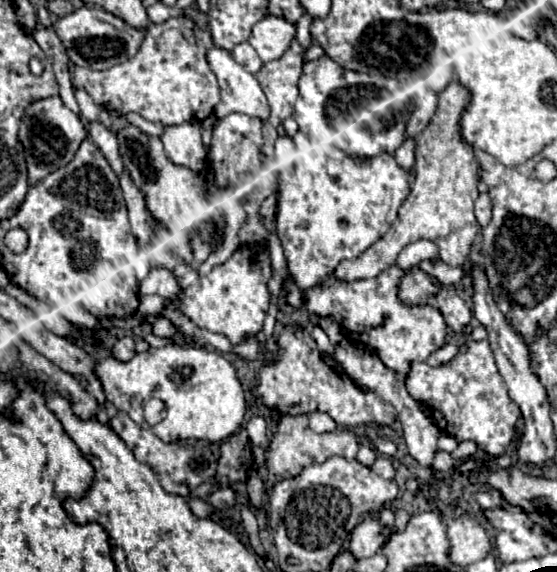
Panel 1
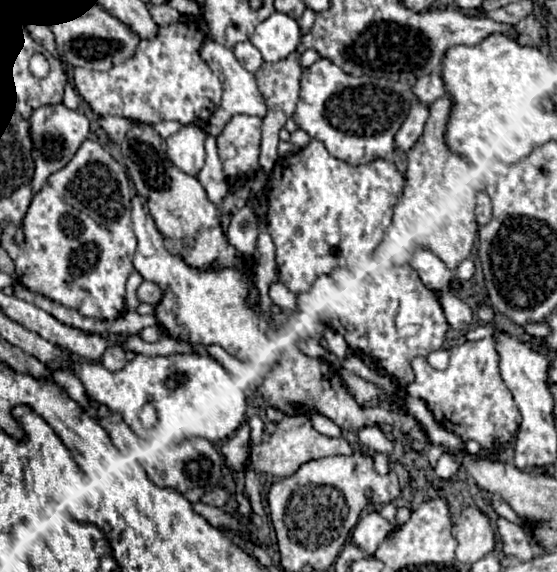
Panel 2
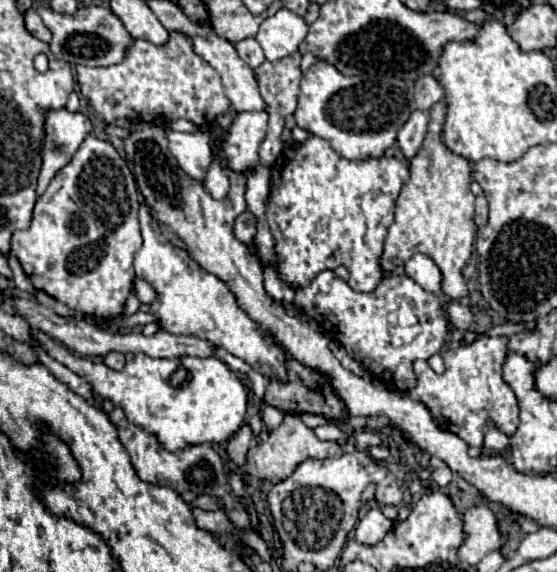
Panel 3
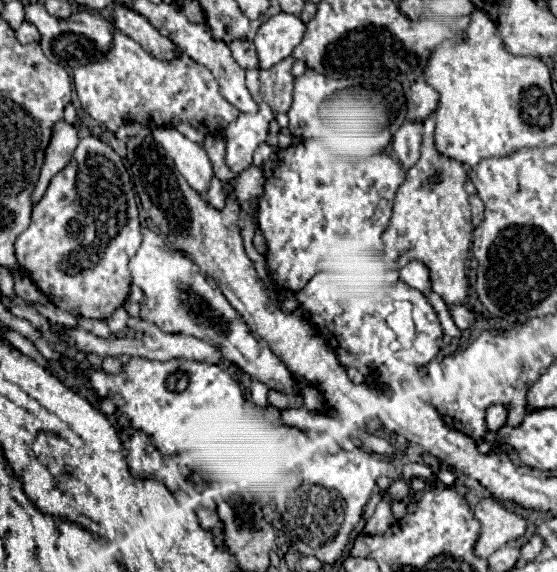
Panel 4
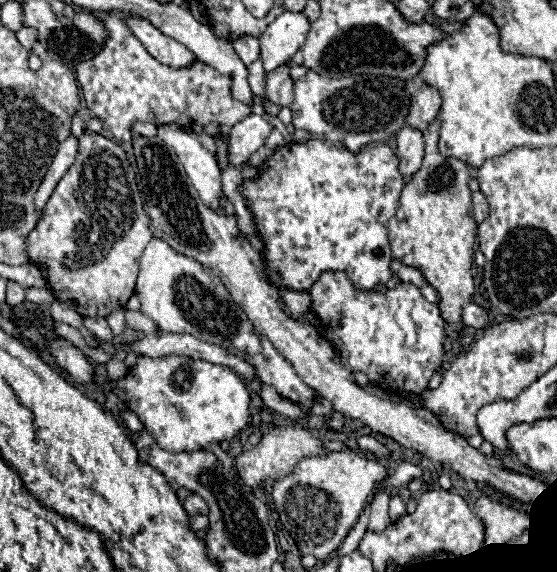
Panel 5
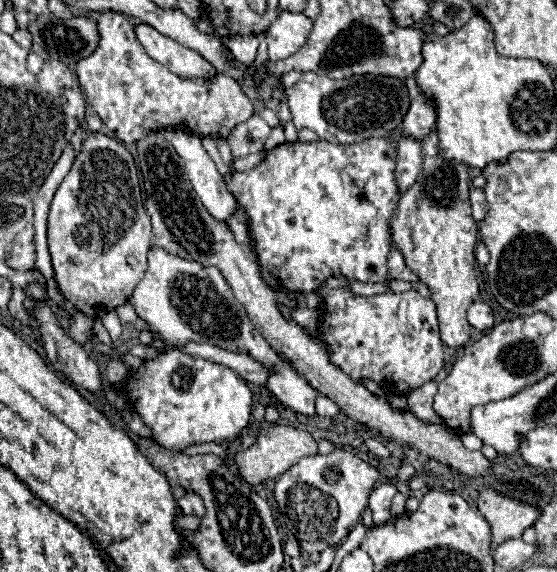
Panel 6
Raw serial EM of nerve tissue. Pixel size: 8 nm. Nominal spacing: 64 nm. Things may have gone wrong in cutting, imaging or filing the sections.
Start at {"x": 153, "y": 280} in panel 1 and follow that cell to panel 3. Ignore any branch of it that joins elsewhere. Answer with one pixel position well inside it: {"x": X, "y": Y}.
{"x": 146, "y": 293}

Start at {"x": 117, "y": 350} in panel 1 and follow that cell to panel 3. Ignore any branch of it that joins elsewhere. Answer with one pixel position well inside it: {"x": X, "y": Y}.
{"x": 117, "y": 361}

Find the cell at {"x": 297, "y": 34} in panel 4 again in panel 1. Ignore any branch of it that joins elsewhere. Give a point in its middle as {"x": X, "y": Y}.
{"x": 271, "y": 37}

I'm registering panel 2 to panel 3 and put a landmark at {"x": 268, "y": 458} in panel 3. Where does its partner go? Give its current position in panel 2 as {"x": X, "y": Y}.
{"x": 271, "y": 455}

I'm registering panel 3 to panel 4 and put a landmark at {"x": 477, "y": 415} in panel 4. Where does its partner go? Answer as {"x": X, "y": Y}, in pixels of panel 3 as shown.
{"x": 473, "y": 417}

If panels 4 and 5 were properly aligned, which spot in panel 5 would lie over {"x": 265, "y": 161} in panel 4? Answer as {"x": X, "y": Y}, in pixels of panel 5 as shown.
{"x": 269, "y": 159}

